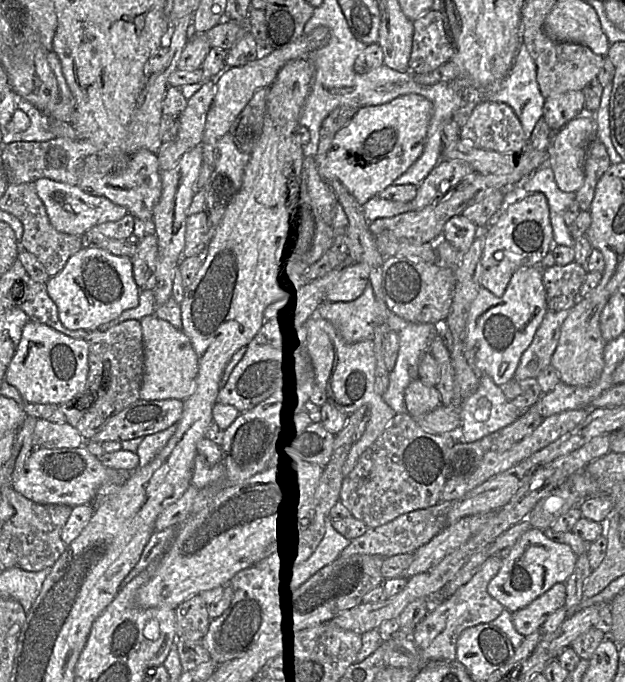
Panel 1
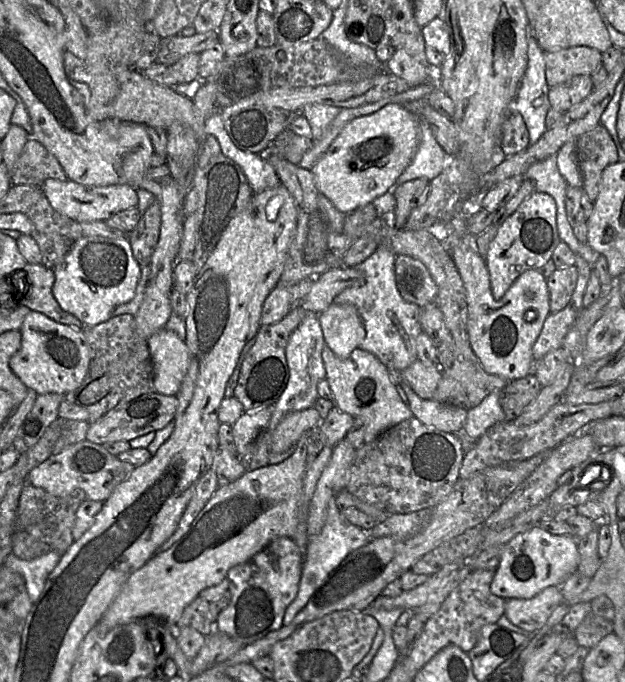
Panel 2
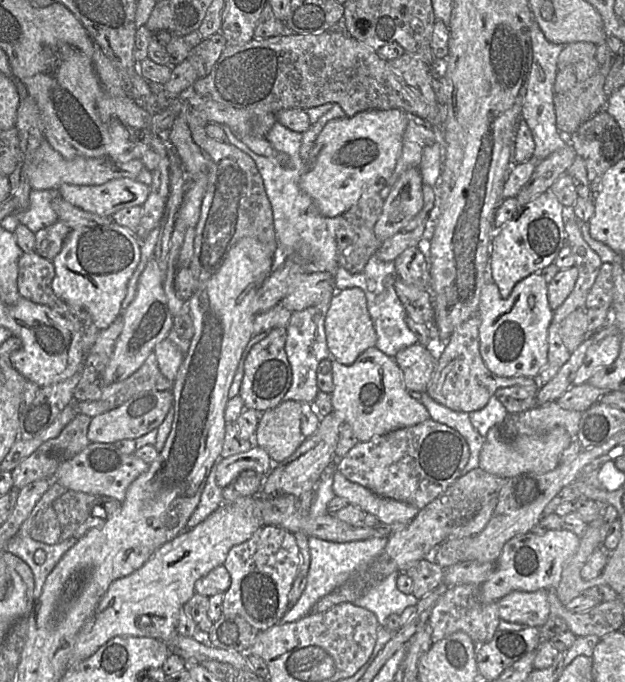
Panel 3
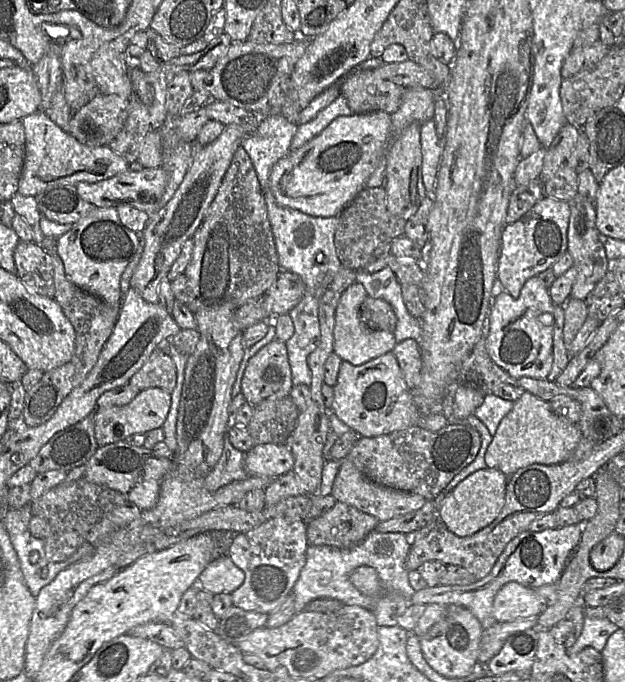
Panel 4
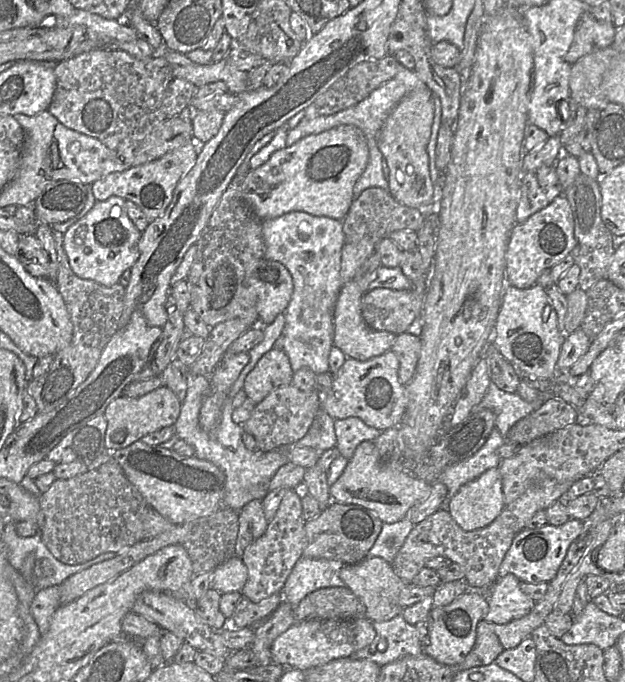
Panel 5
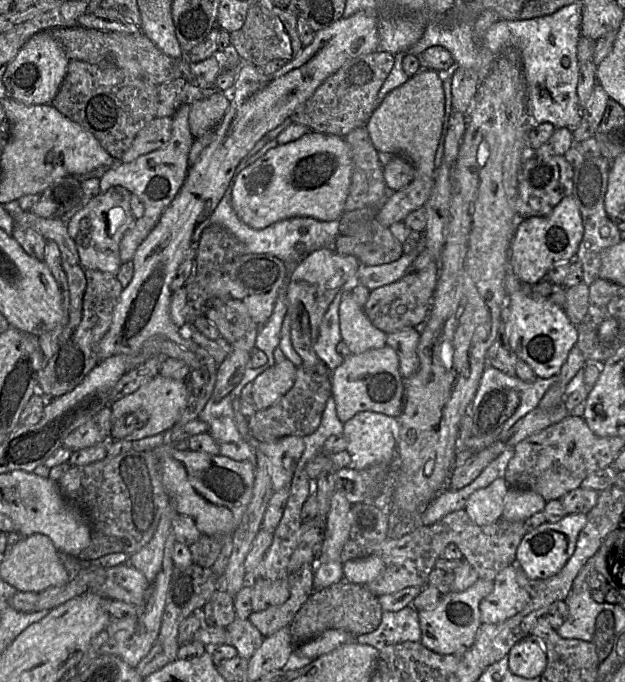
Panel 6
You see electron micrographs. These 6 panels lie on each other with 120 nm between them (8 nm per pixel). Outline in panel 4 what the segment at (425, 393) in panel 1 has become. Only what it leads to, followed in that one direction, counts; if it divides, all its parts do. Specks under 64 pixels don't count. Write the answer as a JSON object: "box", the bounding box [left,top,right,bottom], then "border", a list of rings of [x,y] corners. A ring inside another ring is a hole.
{"box":[392,338,422,388],"border":[[[407,338],[396,343],[392,353],[398,361],[407,388],[418,387],[422,368],[420,341]]]}

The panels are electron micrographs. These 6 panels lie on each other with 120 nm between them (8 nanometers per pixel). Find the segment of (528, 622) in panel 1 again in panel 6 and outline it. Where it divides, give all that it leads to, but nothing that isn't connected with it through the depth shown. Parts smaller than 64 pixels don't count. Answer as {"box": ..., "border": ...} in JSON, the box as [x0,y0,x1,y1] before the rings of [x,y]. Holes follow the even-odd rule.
{"box":[479,565,531,623],"border":[[[509,565],[497,574],[493,590],[479,604],[481,623],[502,623],[530,603],[531,596],[518,585],[516,574],[516,565]]]}

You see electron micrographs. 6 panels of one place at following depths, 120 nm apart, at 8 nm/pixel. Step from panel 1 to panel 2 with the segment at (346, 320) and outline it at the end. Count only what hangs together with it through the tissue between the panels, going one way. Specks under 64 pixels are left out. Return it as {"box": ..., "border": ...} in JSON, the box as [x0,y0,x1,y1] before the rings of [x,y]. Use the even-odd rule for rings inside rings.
{"box":[334,246,420,371],"border":[[[387,246],[378,249],[356,266],[365,276],[365,284],[343,290],[334,299],[336,304],[354,305],[365,326],[366,336],[360,348],[375,355],[388,369],[402,371],[418,359],[416,335],[420,307],[405,301],[399,293],[395,278],[396,254]]]}

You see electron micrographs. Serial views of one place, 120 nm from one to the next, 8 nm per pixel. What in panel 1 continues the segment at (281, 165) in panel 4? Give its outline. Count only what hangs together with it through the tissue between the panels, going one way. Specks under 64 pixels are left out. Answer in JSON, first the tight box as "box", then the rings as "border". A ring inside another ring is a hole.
{"box":[327,93,432,206],"border":[[[413,93],[398,96],[385,104],[361,107],[335,135],[327,155],[329,171],[364,206],[368,200],[392,185],[423,153],[432,112],[432,103],[425,97]]]}

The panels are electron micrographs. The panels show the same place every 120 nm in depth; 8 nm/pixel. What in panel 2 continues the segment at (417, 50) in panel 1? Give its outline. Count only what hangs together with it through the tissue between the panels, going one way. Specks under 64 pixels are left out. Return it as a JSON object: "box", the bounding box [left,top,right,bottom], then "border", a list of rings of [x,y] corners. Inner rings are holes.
{"box":[421,17,450,67],"border":[[[436,17],[427,25],[421,27],[425,42],[427,61],[431,66],[440,67],[450,52],[450,35],[448,25]]]}

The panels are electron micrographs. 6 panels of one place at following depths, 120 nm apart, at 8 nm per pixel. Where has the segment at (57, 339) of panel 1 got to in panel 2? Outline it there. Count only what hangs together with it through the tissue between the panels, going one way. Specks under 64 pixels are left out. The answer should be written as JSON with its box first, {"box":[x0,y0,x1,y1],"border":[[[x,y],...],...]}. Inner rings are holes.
{"box":[9,311,90,396],"border":[[[30,311],[19,331],[22,345],[9,364],[28,390],[37,395],[55,393],[65,396],[81,385],[90,365],[90,348],[83,331],[58,323],[37,311]]]}

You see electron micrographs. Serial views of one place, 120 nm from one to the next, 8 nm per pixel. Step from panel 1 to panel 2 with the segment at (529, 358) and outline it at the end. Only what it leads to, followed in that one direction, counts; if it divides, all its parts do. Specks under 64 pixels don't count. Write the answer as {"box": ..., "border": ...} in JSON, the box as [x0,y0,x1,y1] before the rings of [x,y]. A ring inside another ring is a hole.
{"box":[532,255,593,362],"border":[[[576,255],[575,258],[578,279],[571,300],[564,309],[551,313],[546,318],[542,331],[532,349],[534,362],[540,360],[548,352],[563,345],[564,337],[584,308],[583,296],[593,271],[593,264],[587,262],[580,255]]]}

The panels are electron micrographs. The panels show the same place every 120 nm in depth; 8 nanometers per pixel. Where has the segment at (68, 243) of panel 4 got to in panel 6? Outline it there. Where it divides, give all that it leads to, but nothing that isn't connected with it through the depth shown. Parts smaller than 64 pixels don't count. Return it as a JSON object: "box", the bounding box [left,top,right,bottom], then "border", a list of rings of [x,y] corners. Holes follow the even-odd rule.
{"box":[66,186,136,275],"border":[[[122,186],[111,187],[92,198],[66,222],[80,261],[86,268],[117,275],[122,265],[120,243],[136,220],[130,208],[131,195],[130,191]]]}

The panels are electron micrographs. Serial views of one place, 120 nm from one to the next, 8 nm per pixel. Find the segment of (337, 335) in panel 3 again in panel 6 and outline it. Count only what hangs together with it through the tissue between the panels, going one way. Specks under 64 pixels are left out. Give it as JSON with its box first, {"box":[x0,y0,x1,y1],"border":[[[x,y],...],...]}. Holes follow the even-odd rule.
{"box":[339,293,387,354],"border":[[[352,293],[343,297],[339,306],[341,341],[345,342],[352,354],[361,354],[387,345],[387,334],[376,328],[364,313],[363,307],[354,300]]]}

